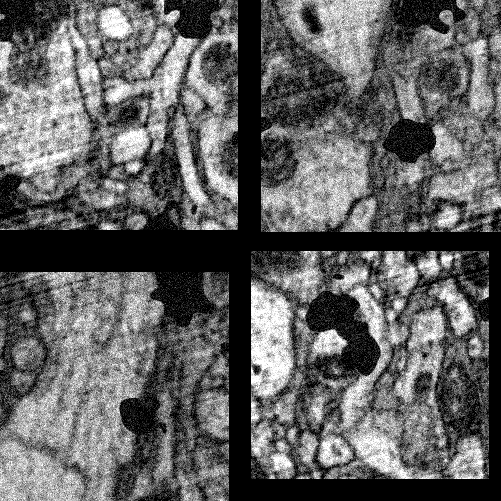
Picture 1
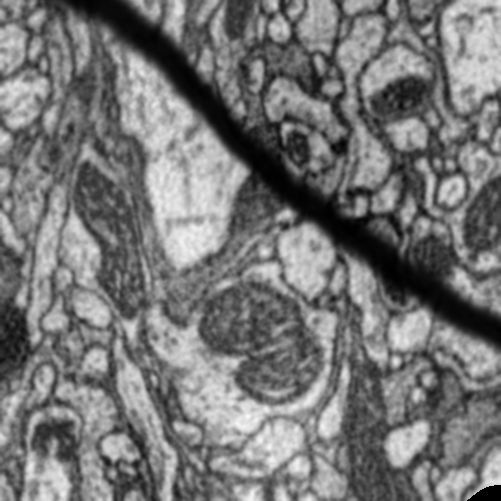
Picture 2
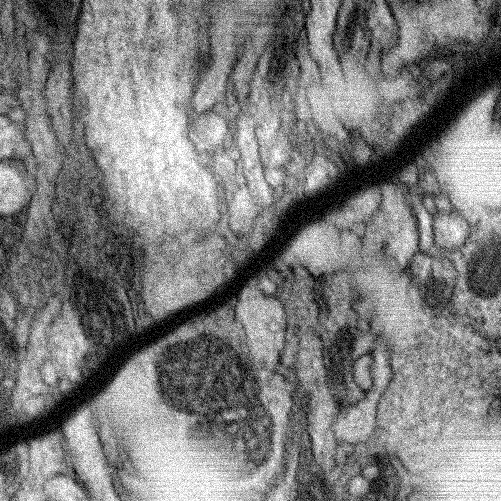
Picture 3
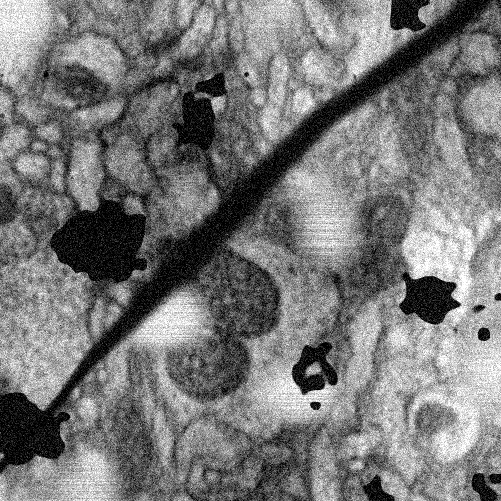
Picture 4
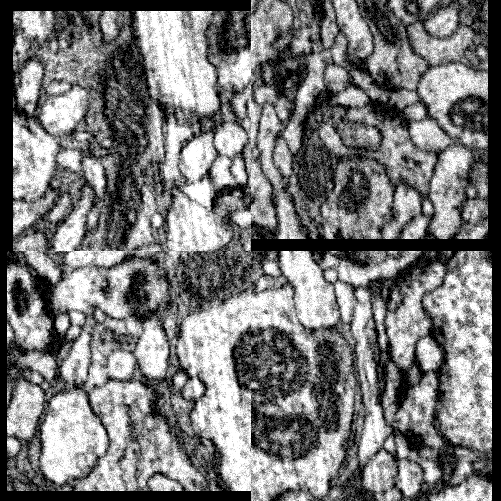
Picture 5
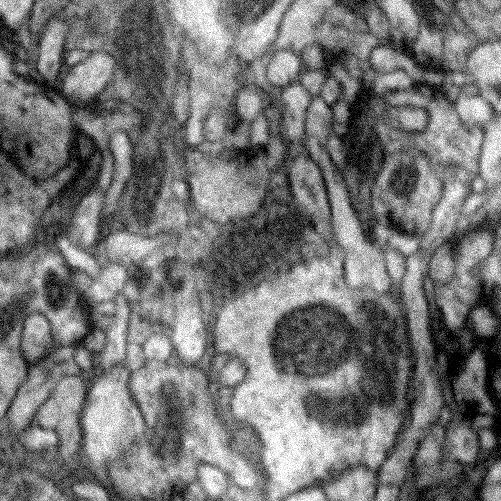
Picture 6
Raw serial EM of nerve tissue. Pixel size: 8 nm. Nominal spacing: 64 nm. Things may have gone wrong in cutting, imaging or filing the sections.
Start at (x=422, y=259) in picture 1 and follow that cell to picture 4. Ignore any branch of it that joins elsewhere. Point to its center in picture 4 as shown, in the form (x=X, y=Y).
(x=190, y=43)

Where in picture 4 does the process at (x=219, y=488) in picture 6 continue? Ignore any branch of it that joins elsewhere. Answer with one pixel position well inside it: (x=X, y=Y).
(x=359, y=445)

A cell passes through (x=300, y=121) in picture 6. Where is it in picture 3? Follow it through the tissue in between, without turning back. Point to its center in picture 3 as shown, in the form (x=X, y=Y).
(x=225, y=165)

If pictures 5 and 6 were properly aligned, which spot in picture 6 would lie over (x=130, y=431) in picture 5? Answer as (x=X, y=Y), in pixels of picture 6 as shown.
(x=169, y=420)

